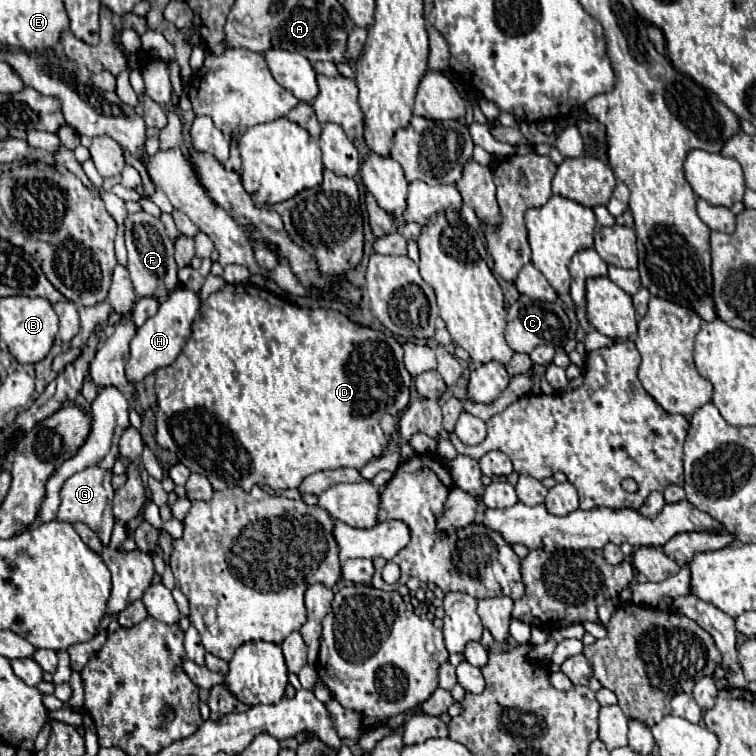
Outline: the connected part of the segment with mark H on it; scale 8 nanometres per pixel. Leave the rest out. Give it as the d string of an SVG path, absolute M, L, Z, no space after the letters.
M185 288L175 290L175 294L169 296L167 302L163 302L157 310L155 316L151 316L141 328L137 328L137 334L133 336L131 344L129 344L129 362L125 366L125 378L135 384L141 382L147 374L153 374L157 368L171 364L171 360L175 360L175 356L179 356L187 336L191 334L191 324L193 320L199 316L199 292L191 292Z

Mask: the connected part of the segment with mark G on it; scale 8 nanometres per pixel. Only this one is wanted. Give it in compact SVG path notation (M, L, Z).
M95 466L85 468L65 480L65 484L61 488L61 506L57 510L57 520L69 522L69 524L77 524L77 522L87 524L107 546L113 524L115 524L115 518L111 512L111 500L113 500L111 474L103 472L103 468L95 468Z

